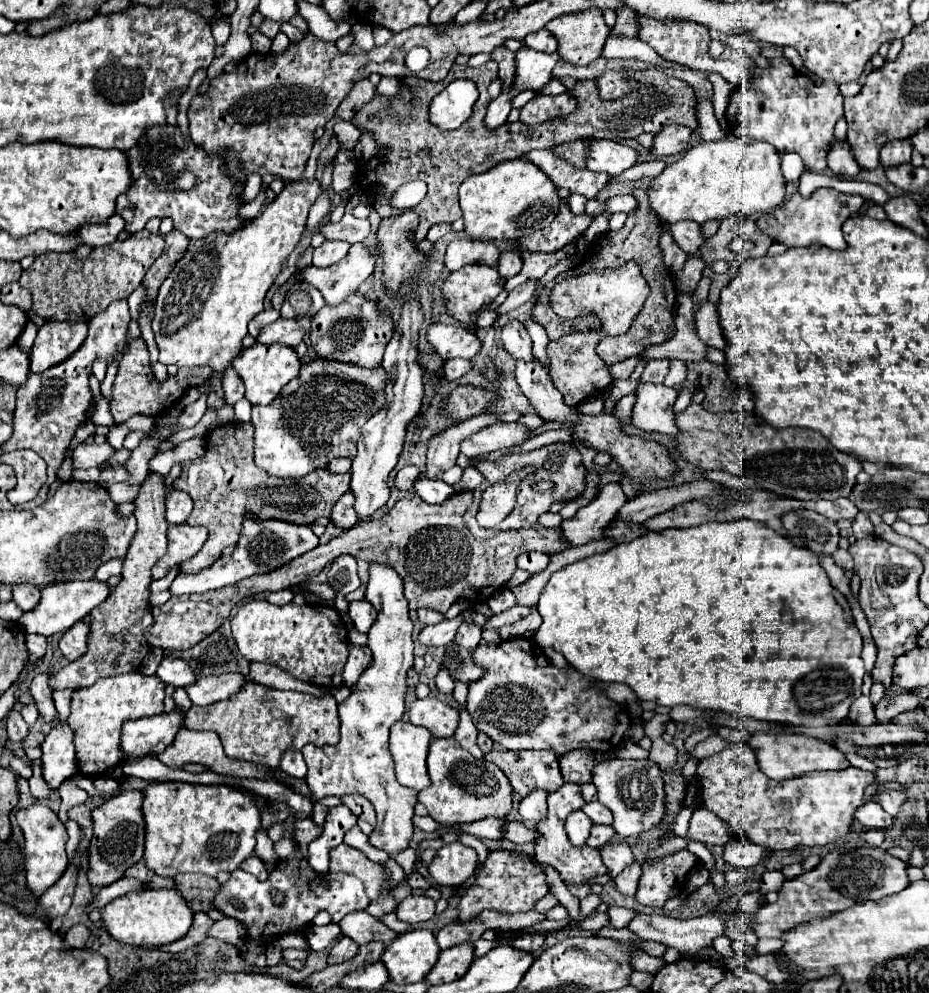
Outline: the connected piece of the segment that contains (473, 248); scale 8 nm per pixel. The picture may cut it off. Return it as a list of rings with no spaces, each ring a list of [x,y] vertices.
[[[454,239],[446,247],[444,265],[448,271],[458,271],[464,265],[496,265],[500,249],[490,241],[472,241],[472,239]]]

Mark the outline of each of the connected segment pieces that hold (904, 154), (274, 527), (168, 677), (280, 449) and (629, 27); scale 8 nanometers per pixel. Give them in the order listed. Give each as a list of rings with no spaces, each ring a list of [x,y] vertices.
[[[898,139],[898,141],[886,141],[880,149],[880,165],[890,167],[890,165],[902,165],[910,163],[910,153],[912,153],[912,143],[910,139]]]
[[[252,517],[244,519],[240,541],[232,555],[222,555],[212,567],[202,569],[202,573],[178,573],[170,585],[172,595],[184,593],[206,593],[212,589],[220,589],[226,585],[234,585],[256,573],[270,573],[270,569],[278,569],[286,561],[300,557],[302,553],[314,549],[318,545],[318,537],[312,533],[308,525],[286,525],[286,521],[254,521]]]
[[[164,655],[164,659],[160,661],[160,665],[156,669],[156,675],[164,683],[174,685],[174,687],[186,687],[196,681],[196,675],[186,665],[186,661],[182,661],[178,657],[170,657],[170,655]]]
[[[314,359],[308,365],[302,363],[300,375],[294,381],[290,381],[270,405],[252,407],[252,425],[256,427],[254,433],[256,465],[276,477],[304,477],[314,469],[326,467],[336,457],[346,455],[354,459],[354,449],[362,425],[378,409],[382,409],[384,381],[386,371],[382,367],[366,369],[356,365],[334,365],[334,361],[320,361],[320,359]]]
[[[628,7],[616,9],[616,25],[612,31],[624,37],[638,37],[638,25],[636,25],[634,13]]]

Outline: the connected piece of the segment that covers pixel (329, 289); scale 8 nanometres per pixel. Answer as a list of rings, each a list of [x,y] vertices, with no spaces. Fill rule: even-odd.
[[[354,243],[342,261],[326,269],[310,265],[302,271],[302,279],[314,285],[328,305],[338,305],[372,275],[374,267],[374,253],[364,243]]]

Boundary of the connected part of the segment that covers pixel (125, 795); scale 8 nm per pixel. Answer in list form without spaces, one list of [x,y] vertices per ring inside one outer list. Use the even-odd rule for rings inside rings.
[[[122,791],[92,811],[94,837],[88,847],[88,883],[92,887],[106,887],[120,877],[124,871],[144,857],[144,821],[142,821],[142,793]]]

